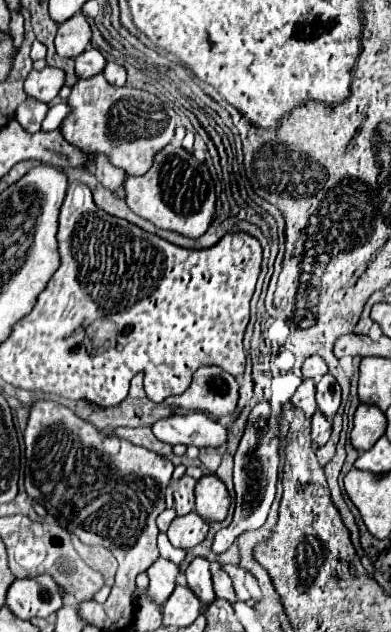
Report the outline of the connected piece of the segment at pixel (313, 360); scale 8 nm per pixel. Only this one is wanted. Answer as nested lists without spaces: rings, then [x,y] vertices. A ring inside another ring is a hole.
[[[320,355],[308,357],[304,361],[304,365],[302,365],[302,375],[310,377],[314,381],[318,381],[320,377],[324,377],[324,373],[328,373],[328,367],[326,367],[326,363],[324,363],[324,359]]]

